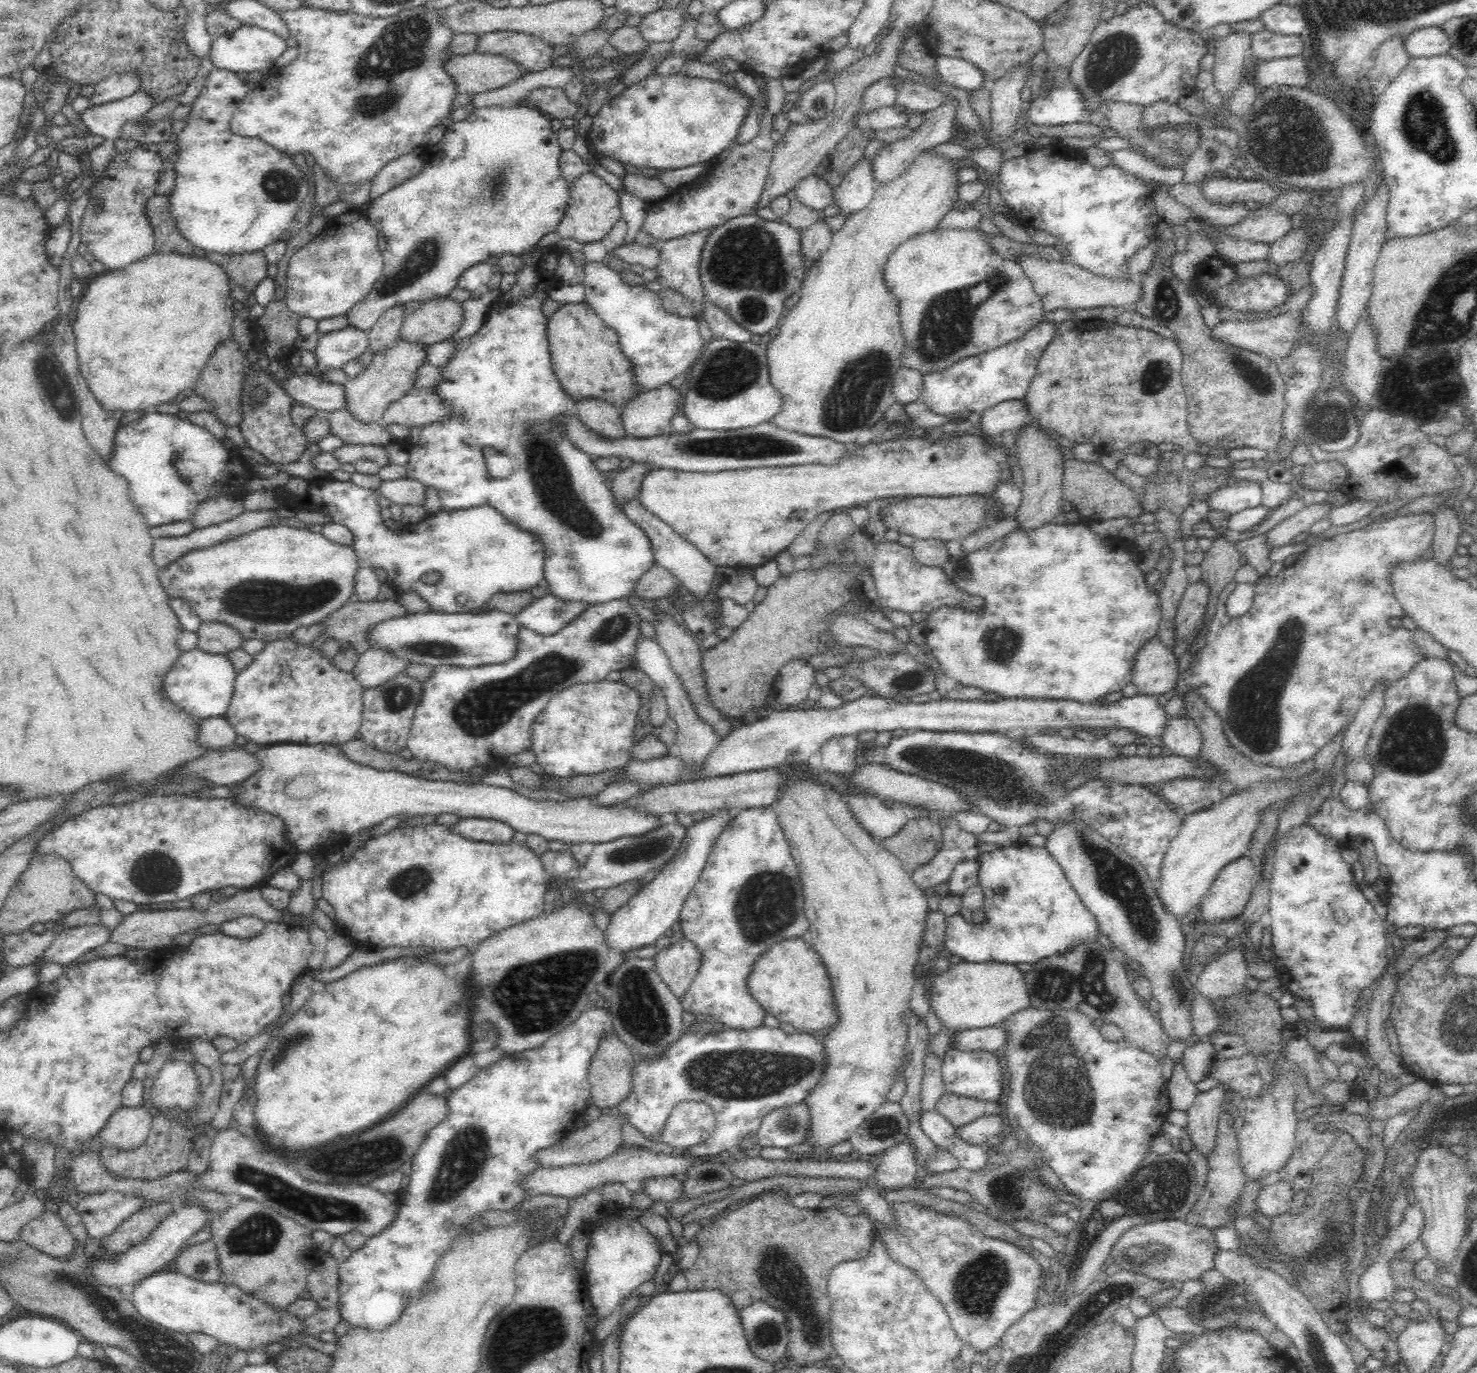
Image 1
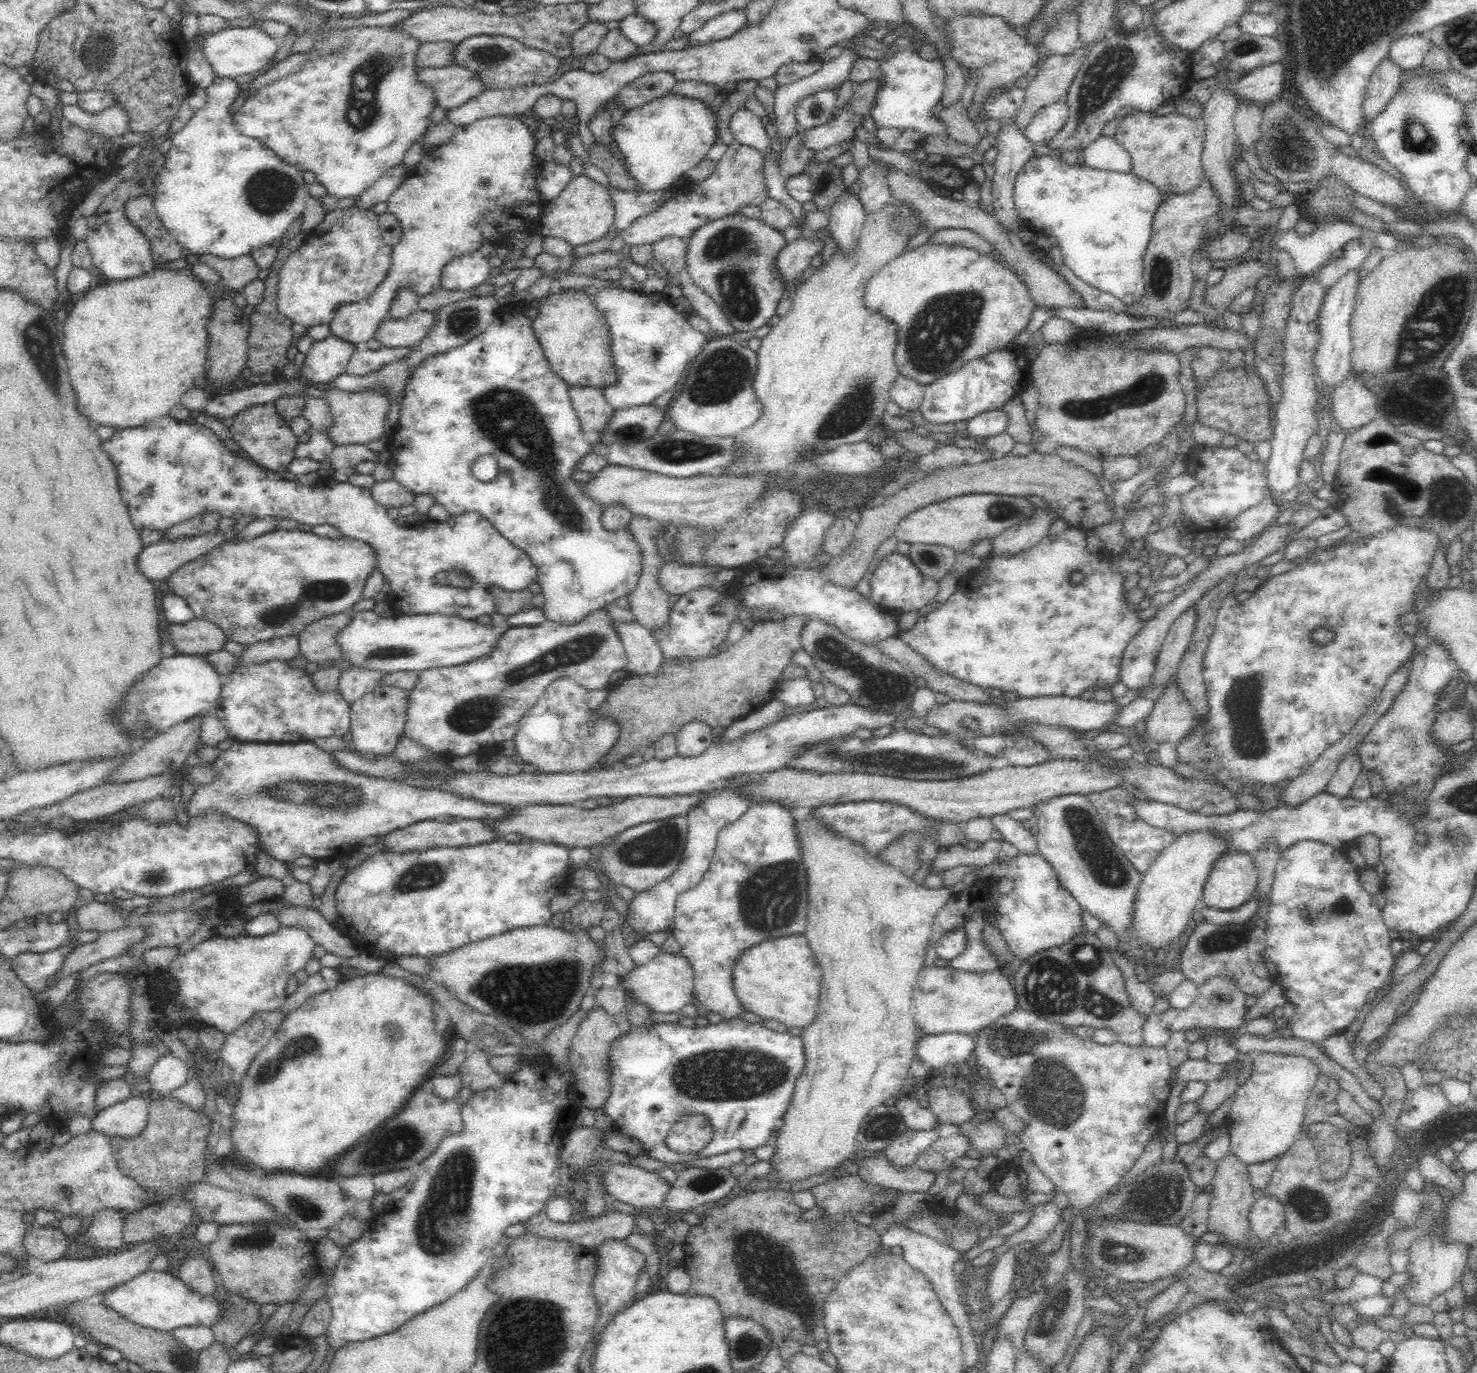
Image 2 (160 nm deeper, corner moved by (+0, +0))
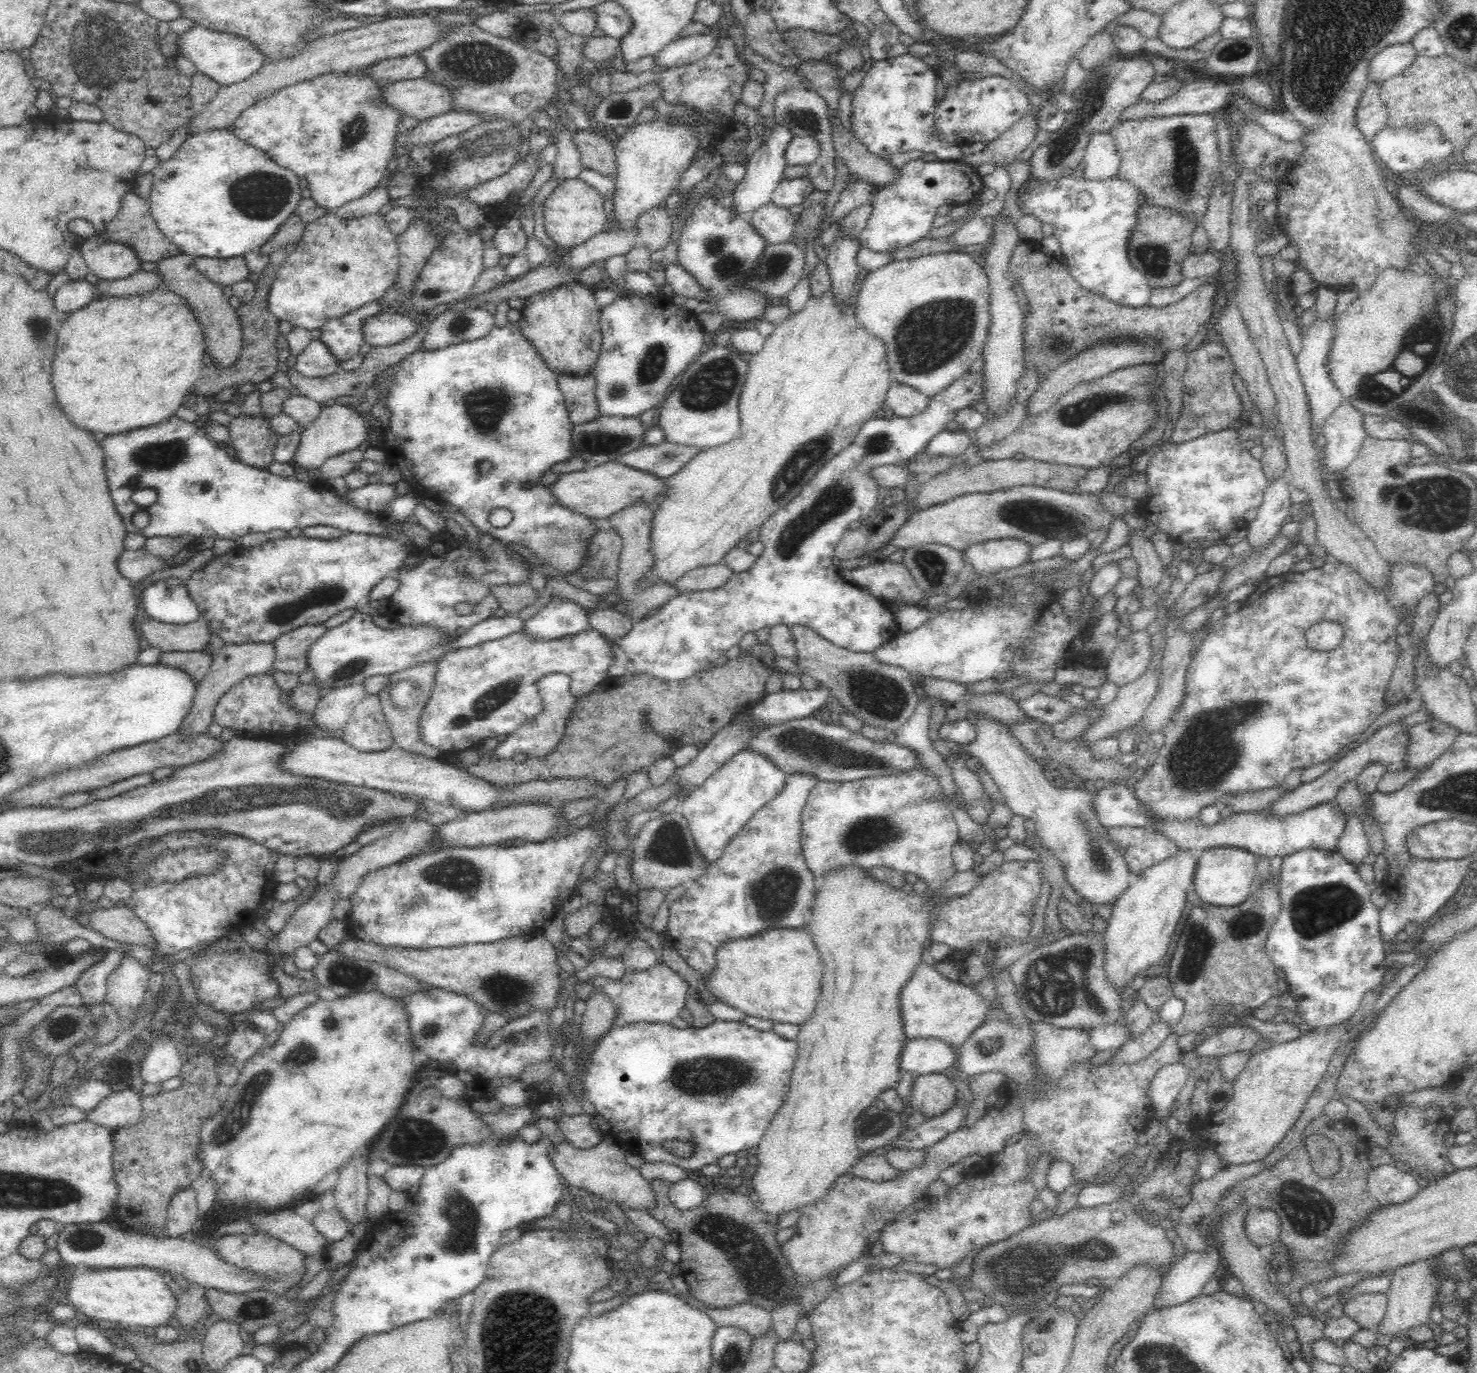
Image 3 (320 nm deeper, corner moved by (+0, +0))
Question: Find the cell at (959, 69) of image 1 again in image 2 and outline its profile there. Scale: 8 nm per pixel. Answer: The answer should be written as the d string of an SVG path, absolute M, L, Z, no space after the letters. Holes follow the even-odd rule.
M901 48L892 56L877 59L883 79L878 82L875 103L870 111L877 128L915 130L922 139L926 136L945 136L943 121L932 115L932 108L938 104L946 78L942 61L937 58L926 60L914 50Z

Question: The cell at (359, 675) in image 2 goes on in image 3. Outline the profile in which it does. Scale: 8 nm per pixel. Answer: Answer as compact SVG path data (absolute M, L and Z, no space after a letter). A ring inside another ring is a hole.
M362 682L338 686L324 692L313 710L315 726L328 732L342 729L356 705L368 694Z

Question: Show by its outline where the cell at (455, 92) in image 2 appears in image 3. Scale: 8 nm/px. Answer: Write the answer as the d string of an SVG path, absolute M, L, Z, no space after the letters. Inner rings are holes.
M408 78L400 80L383 88L381 100L397 108L403 116L413 116L417 120L432 118L444 114L451 110L453 100L450 89L439 82L434 82L431 78Z

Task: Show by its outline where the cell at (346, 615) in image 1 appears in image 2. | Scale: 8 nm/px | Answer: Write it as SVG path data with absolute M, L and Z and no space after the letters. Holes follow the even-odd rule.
M345 611L311 622L312 624L298 634L299 653L307 662L318 662L321 665L344 661L345 654L340 650L335 636L340 634L351 620L350 612Z

